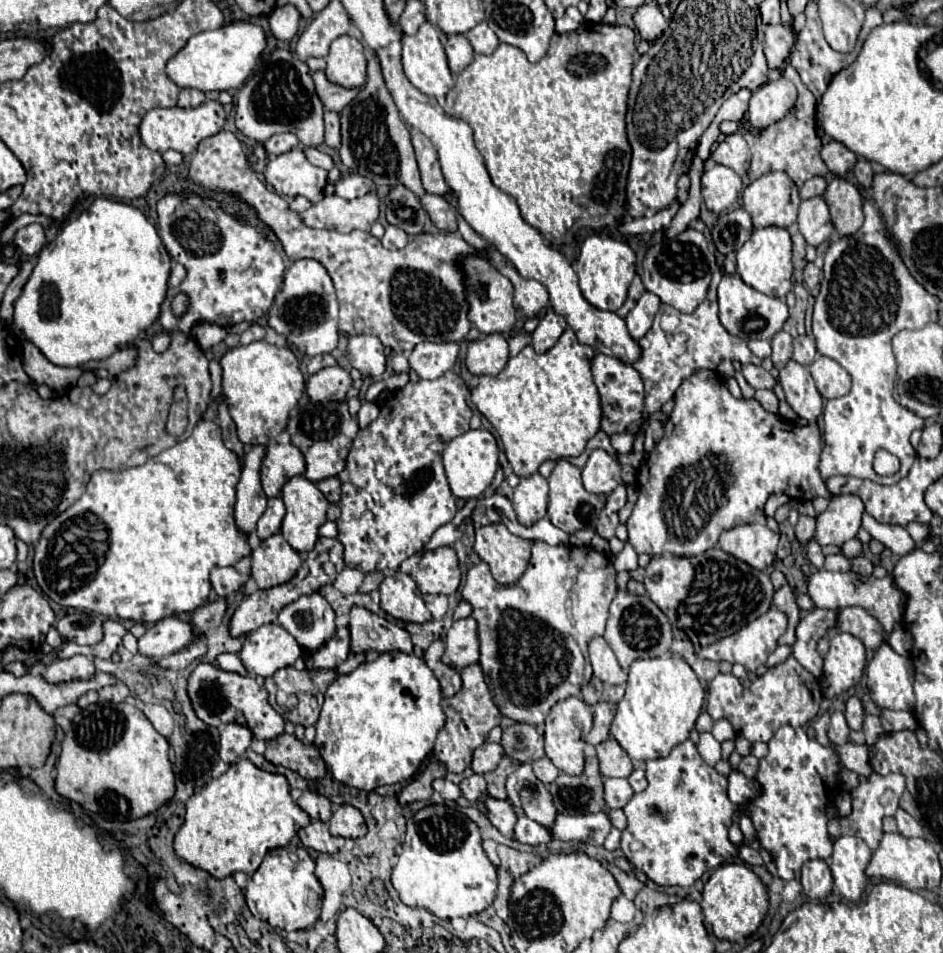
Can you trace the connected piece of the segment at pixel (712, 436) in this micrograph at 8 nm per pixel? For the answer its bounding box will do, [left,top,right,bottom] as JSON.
[626,370,832,556]

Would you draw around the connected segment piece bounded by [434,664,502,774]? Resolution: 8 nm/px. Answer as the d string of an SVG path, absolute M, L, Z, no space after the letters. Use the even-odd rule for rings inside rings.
M470 664L466 666L462 672L462 690L458 694L454 694L452 698L442 698L442 710L446 714L446 726L440 730L438 738L436 738L436 746L434 746L434 756L438 762L442 762L446 766L446 770L450 772L464 772L470 766L472 760L472 752L486 742L488 732L500 724L502 714L498 712L496 704L492 702L490 690L484 682L482 670L478 664Z

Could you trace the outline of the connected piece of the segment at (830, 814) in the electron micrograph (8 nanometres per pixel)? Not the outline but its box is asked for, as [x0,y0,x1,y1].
[748,726,842,882]

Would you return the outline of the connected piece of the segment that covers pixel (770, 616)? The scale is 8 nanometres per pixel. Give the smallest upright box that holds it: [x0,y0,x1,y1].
[704,606,786,674]

